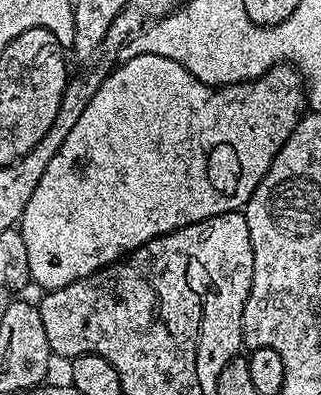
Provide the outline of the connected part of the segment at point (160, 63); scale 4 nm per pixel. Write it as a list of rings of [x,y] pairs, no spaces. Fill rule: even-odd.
[[[138,55],[132,59],[124,59],[118,65],[120,67],[116,71],[112,70],[107,74],[101,89],[93,93],[93,101],[85,105],[85,113],[77,117],[77,125],[73,125],[73,130],[70,131],[69,137],[65,137],[61,149],[57,149],[45,173],[41,173],[41,181],[37,189],[33,189],[33,197],[29,197],[29,205],[25,205],[23,216],[17,224],[17,230],[25,237],[25,249],[29,252],[31,283],[43,287],[44,292],[56,291],[73,281],[94,275],[103,267],[118,263],[124,255],[137,250],[151,239],[156,239],[158,235],[167,235],[170,231],[193,225],[197,221],[205,221],[214,215],[246,208],[249,197],[273,165],[277,153],[285,145],[305,111],[305,80],[298,70],[290,65],[270,67],[260,79],[231,83],[228,87],[205,85],[197,81],[197,77],[189,73],[189,69],[185,69],[177,61],[169,61],[169,57],[160,55]]]

